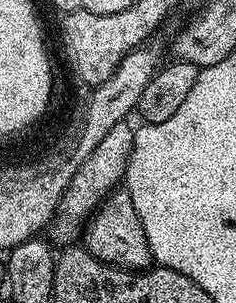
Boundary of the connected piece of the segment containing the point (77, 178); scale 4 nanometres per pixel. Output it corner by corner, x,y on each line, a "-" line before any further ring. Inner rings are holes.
127,121
117,123
117,127
113,127
107,132
105,139
101,139
101,143
93,147
91,154
78,162
79,170
76,168
72,172
71,181
63,193
55,220
49,229
49,233
55,236
56,246
59,244
59,247
67,247
78,242
91,214
106,197
120,188
121,182
126,178
127,164
135,146
135,129
129,126

